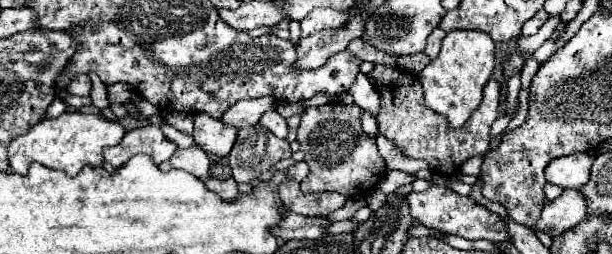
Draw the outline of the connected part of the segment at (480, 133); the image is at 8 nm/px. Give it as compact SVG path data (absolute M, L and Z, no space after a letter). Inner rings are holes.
M376 65L370 71L368 79L380 95L380 113L376 117L378 129L386 139L396 143L404 151L404 155L426 161L430 165L430 169L436 171L438 175L452 175L460 169L460 165L466 159L470 159L474 155L484 155L488 151L490 125L498 117L498 107L500 107L500 83L498 81L490 79L486 83L482 105L470 115L470 121L466 121L460 129L452 129L450 125L446 125L446 117L438 117L438 113L434 113L432 109L428 109L424 105L422 89L418 85L420 83L418 75L410 73L410 77L408 77L398 67ZM386 77L392 77L392 81L390 81L392 99L388 101L388 105L386 105Z

